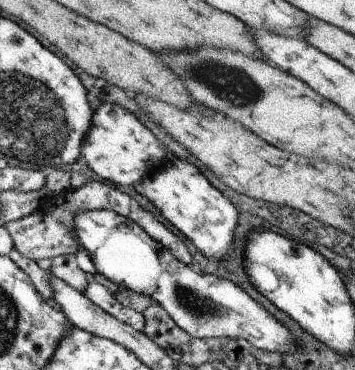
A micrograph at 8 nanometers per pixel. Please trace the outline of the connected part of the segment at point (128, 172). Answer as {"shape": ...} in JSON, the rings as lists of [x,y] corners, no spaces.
{"shape":[[[102,101],[92,108],[92,125],[80,143],[80,155],[84,157],[88,169],[94,171],[102,181],[110,181],[120,187],[135,187],[142,177],[150,175],[169,157],[152,133],[133,114],[130,115],[127,109],[119,105]]]}

